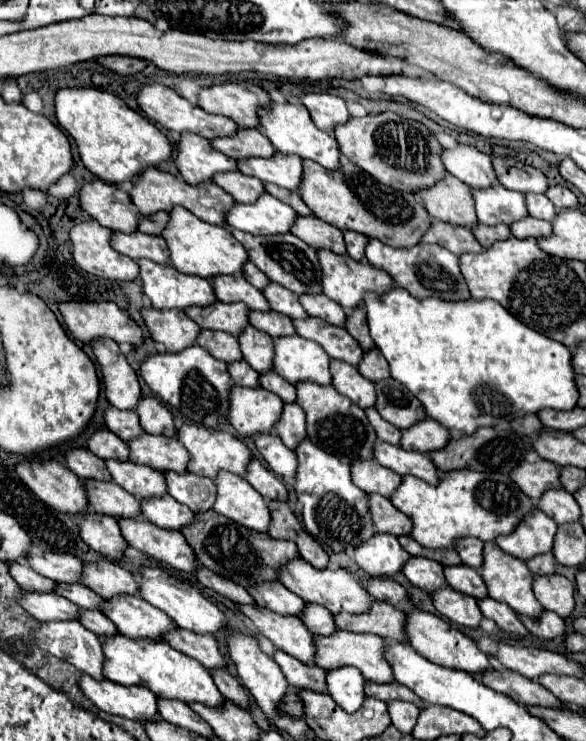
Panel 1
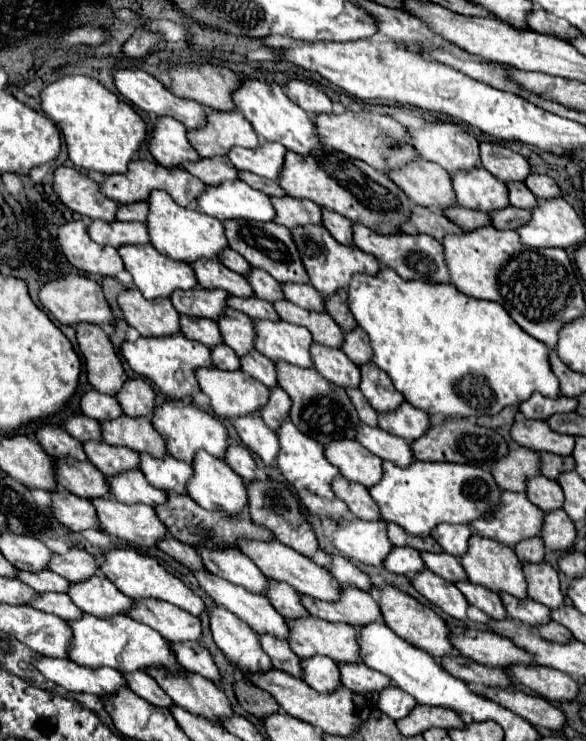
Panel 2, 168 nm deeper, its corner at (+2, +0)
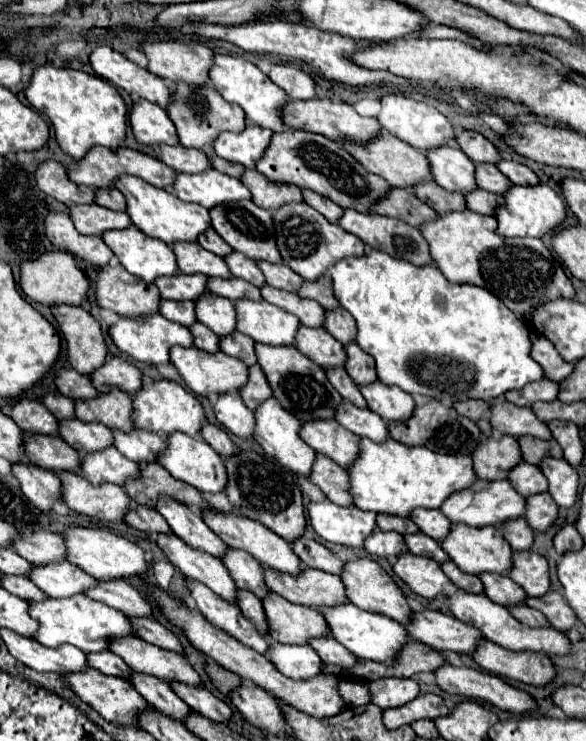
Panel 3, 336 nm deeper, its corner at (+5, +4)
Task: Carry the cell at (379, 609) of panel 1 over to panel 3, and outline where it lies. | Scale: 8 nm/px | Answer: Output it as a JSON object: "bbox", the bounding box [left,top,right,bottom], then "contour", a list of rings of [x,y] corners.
{"bbox":[268,568,350,608],"contour":[[[268,568],[268,584],[288,602],[308,608],[334,608],[350,602],[340,576],[314,568],[306,568],[304,576],[280,576],[280,572]]]}

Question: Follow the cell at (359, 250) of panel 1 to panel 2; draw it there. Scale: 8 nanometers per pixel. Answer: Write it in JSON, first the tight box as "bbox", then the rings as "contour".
{"bbox":[321,208,351,244],"contour":[[[321,208],[323,212],[323,226],[331,232],[331,236],[341,244],[351,244],[351,220],[339,216],[337,212],[331,212],[327,208]]]}

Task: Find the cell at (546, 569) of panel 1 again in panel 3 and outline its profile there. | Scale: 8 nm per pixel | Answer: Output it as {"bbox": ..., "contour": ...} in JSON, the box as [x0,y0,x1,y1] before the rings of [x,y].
{"bbox":[502,520,534,550],"contour":[[[516,520],[516,524],[502,524],[502,534],[512,546],[512,550],[530,550],[534,542],[534,532],[526,520]]]}

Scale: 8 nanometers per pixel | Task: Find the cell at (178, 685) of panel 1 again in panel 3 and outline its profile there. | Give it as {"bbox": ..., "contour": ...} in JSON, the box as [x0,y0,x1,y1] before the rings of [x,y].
{"bbox":[30,596,136,652],"contour":[[[72,596],[68,600],[56,600],[48,598],[40,604],[30,604],[32,618],[40,622],[36,640],[50,648],[60,648],[62,644],[72,644],[80,648],[82,652],[104,652],[110,648],[112,638],[116,636],[136,636],[136,630],[126,614],[120,610],[108,608],[106,604],[100,604],[98,600],[92,600],[88,596]]]}

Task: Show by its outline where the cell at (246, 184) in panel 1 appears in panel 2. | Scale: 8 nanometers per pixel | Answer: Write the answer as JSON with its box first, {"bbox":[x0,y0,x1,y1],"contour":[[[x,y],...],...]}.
{"bbox":[183,156,237,186],"contour":[[[213,156],[213,158],[201,158],[197,162],[183,164],[187,172],[197,176],[207,186],[221,184],[225,180],[237,180],[237,168],[227,160],[227,156]]]}

